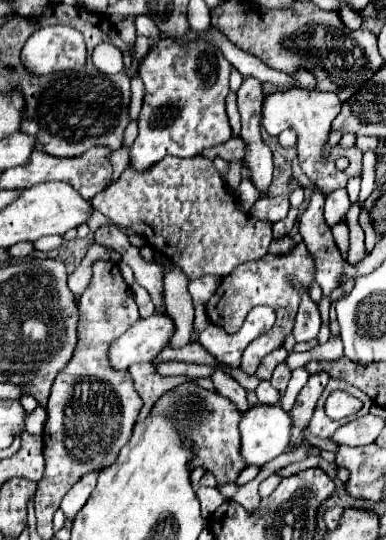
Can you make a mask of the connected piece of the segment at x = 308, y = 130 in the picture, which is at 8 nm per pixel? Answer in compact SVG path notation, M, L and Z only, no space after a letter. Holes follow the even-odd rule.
M285 90L285 92L271 92L263 98L263 126L269 134L281 134L283 130L291 128L297 132L299 140L297 140L297 154L301 160L301 168L303 172L315 182L315 186L323 192L329 194L335 188L345 188L347 178L361 174L361 158L363 154L351 146L347 150L341 150L339 146L335 146L329 154L329 158L323 162L321 158L321 150L323 144L327 142L327 136L331 132L331 122L333 118L339 114L341 108L341 100L331 94L331 92L317 92L317 90ZM337 158L347 158L349 166L345 170L337 168Z

